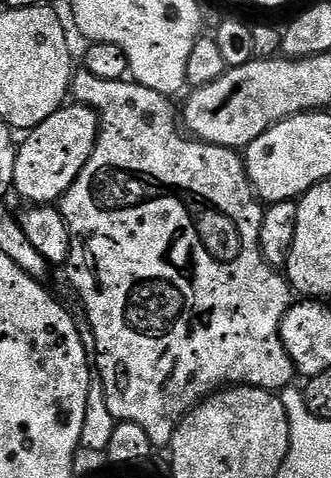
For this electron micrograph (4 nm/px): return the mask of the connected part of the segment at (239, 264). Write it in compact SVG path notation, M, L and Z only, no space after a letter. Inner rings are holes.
M77 70L73 73L71 96L76 103L86 104L97 113L99 127L97 145L87 166L83 166L79 178L75 178L73 185L59 201L61 213L67 222L67 230L71 234L69 263L64 265L63 272L69 275L74 290L81 295L81 304L85 307L84 319L95 334L95 372L103 382L107 410L111 410L111 414L119 422L126 420L135 422L135 426L143 426L154 449L168 449L183 417L202 400L208 400L213 393L230 386L284 390L294 383L295 369L281 341L281 323L291 303L291 285L278 269L266 262L261 253L259 230L263 204L253 190L253 183L249 181L240 151L190 138L179 127L175 108L173 112L174 101L170 97L159 94L159 90L147 90L147 86L129 78L95 78L95 74Z

